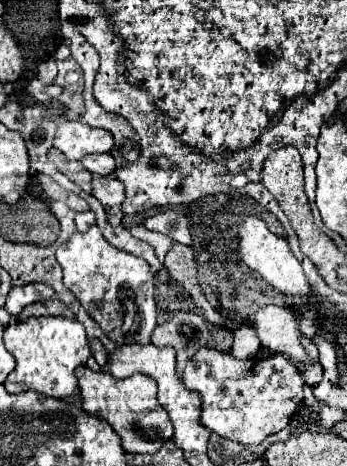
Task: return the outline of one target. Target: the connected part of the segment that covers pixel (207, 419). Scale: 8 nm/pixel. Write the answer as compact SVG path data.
M202 347L186 363L182 381L202 395L202 423L220 437L258 445L268 435L282 431L302 403L302 377L282 353L264 359L236 359L230 353Z

